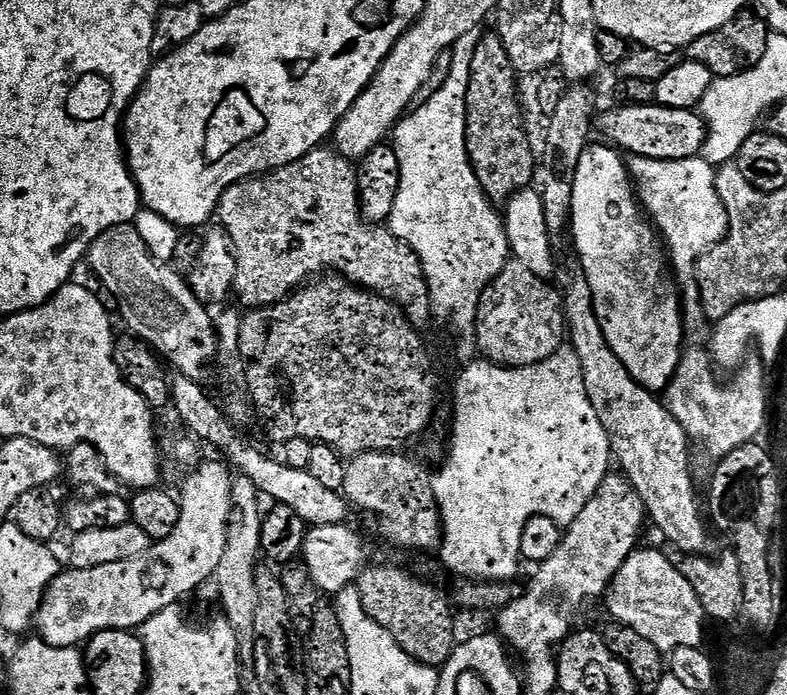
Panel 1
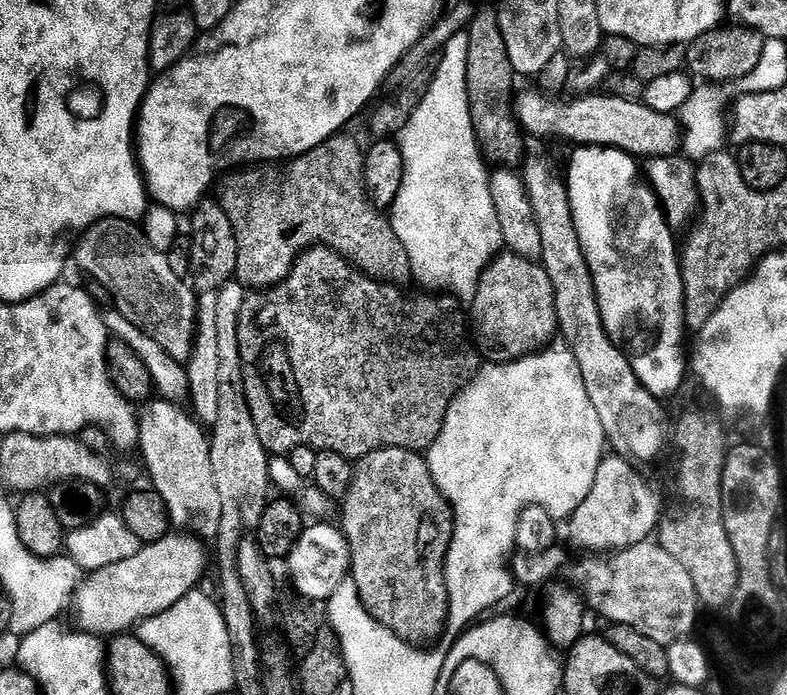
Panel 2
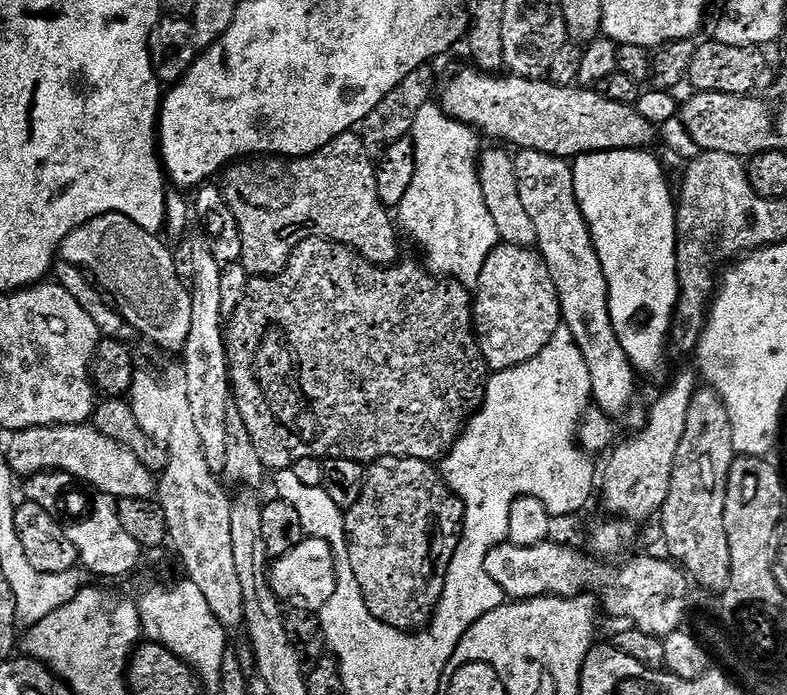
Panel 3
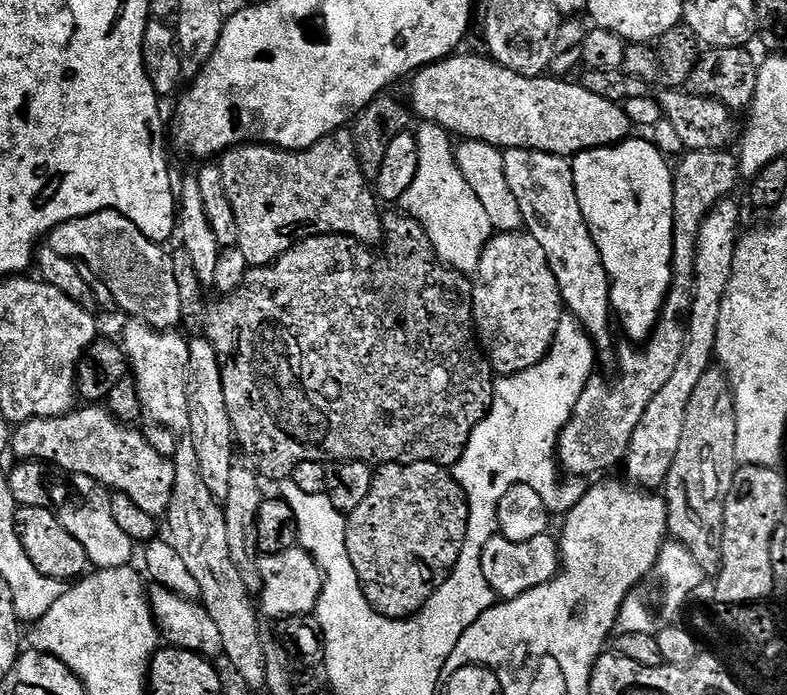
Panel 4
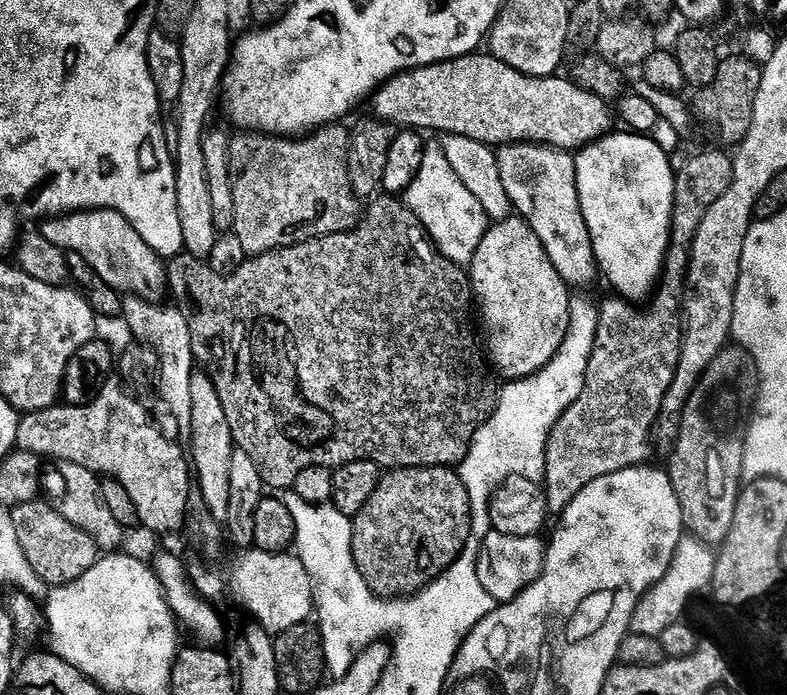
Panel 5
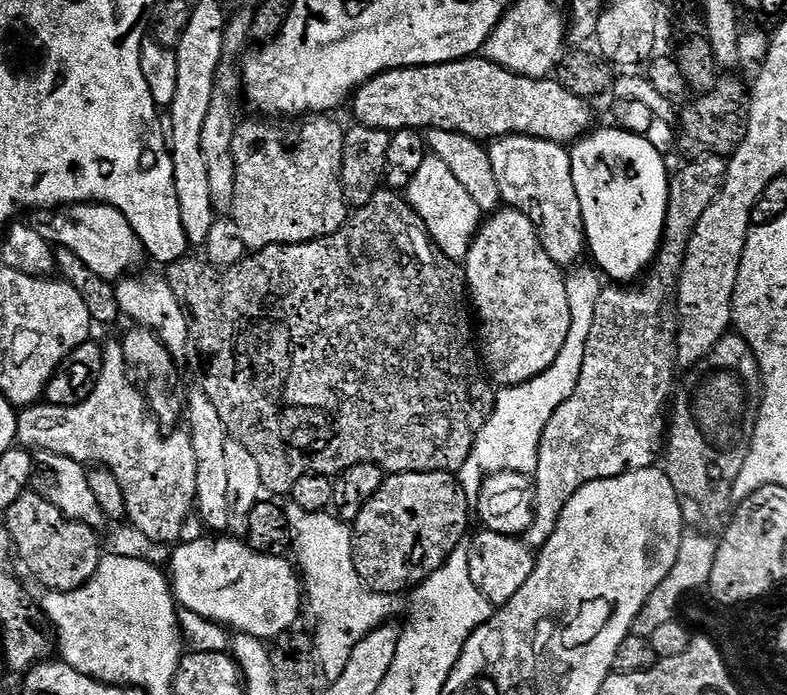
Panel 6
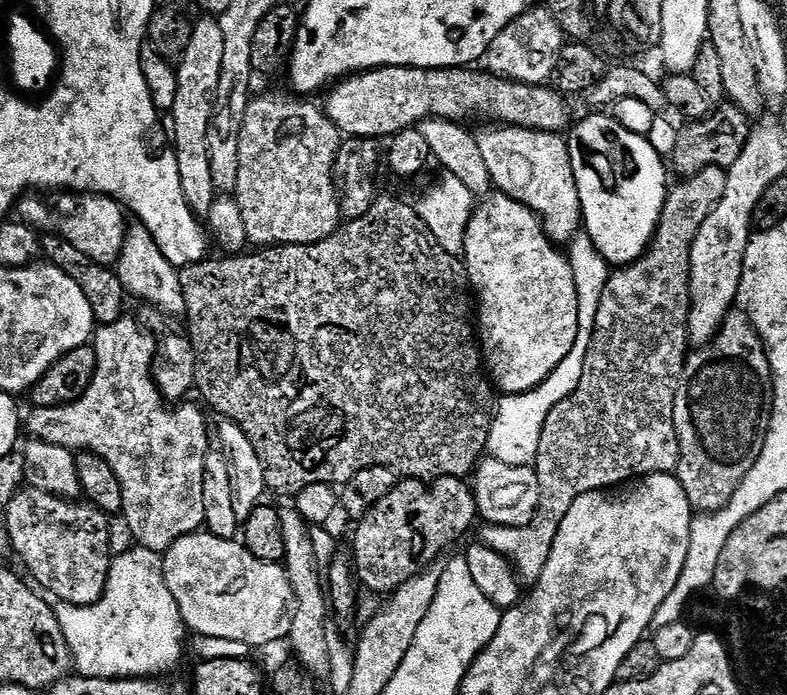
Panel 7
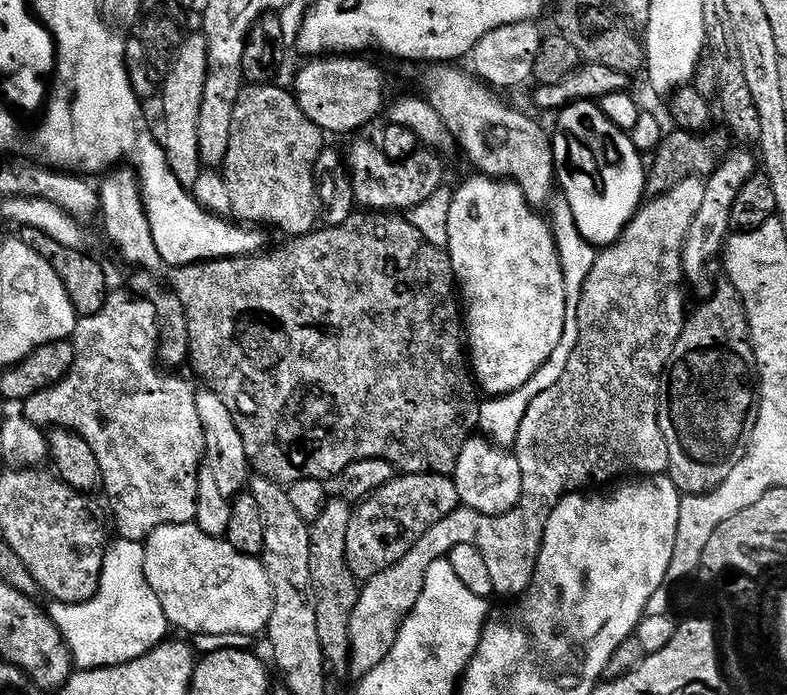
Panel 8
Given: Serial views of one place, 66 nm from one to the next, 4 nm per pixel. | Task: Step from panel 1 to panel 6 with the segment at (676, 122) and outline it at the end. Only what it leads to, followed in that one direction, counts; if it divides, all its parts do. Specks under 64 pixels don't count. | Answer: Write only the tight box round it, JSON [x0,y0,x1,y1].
[350,58,593,146]

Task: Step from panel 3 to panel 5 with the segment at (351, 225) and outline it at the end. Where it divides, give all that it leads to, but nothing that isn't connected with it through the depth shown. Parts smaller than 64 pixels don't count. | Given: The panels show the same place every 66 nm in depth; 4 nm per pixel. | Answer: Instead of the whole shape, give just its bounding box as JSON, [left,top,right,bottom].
[228,122,362,258]

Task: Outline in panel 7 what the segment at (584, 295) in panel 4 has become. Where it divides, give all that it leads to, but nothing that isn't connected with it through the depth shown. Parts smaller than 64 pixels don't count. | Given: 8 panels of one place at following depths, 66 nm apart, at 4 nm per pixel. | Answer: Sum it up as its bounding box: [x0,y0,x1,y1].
[476,126,582,246]

